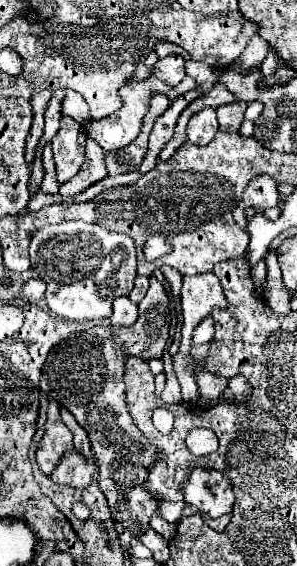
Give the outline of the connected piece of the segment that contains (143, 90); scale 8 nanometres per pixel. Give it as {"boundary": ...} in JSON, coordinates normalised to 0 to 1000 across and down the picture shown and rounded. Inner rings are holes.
{"boundary":[[[515,133],[485,145],[431,145],[411,152],[411,191],[357,208],[310,212],[290,223],[296,240],[316,244],[357,269],[418,261],[431,251],[444,251],[475,230],[512,163],[532,163],[512,159],[512,152],[532,152],[539,145],[545,143]]]}

